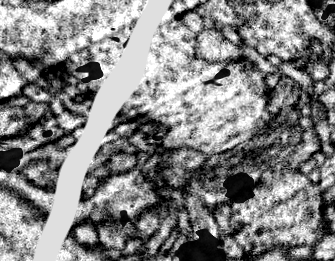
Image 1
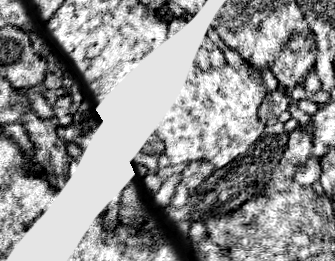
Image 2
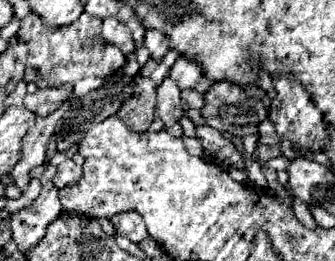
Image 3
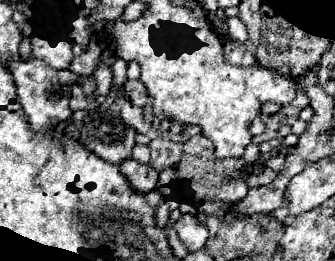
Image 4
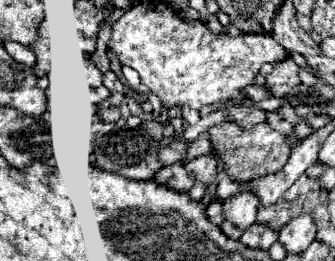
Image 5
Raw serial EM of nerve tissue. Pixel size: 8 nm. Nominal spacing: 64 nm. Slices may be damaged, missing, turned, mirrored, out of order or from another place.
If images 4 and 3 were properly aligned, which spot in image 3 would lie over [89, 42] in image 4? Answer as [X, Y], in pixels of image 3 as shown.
[270, 190]

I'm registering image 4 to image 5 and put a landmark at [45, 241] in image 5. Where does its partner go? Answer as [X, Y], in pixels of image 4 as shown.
[18, 192]

